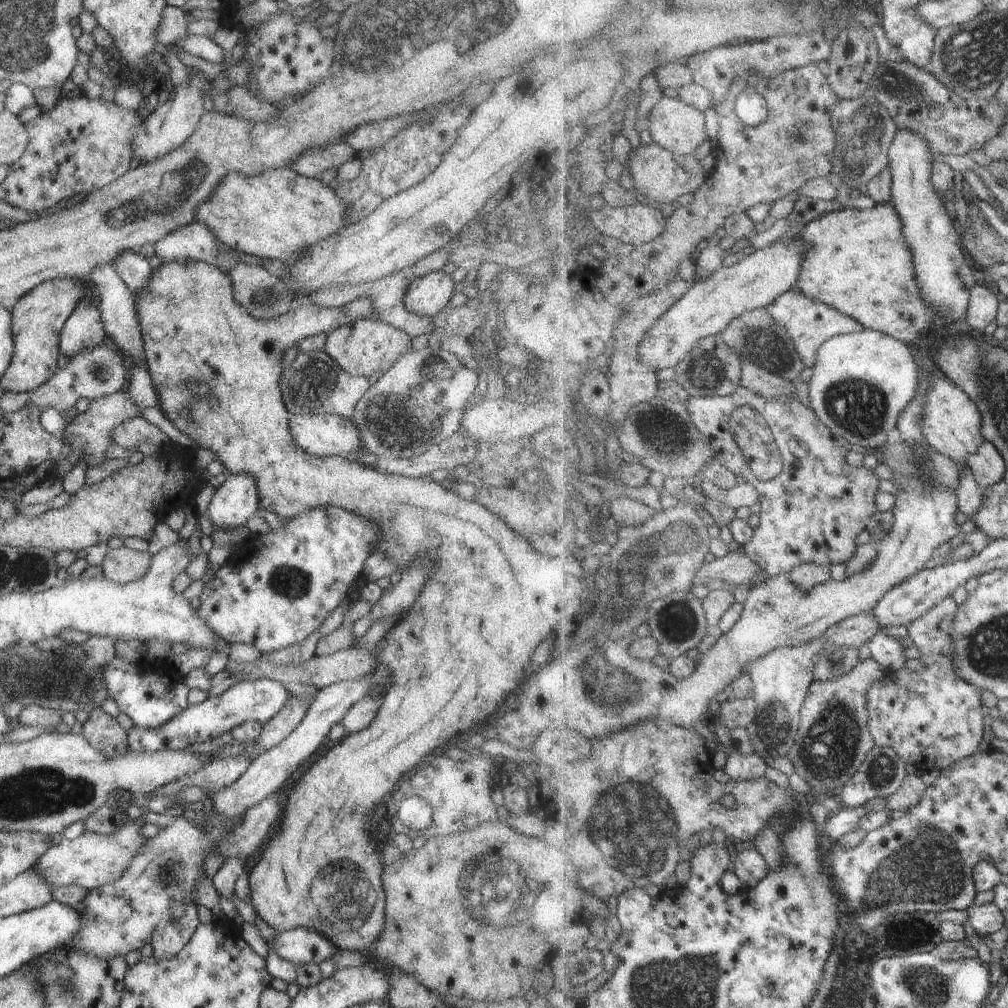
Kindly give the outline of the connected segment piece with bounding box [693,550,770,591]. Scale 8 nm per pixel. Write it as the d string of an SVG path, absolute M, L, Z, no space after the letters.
M746 550L732 551L728 556L716 558L711 563L705 563L696 574L694 590L710 580L722 580L732 585L746 584L749 588L759 580L770 577L767 570L758 561L752 560Z

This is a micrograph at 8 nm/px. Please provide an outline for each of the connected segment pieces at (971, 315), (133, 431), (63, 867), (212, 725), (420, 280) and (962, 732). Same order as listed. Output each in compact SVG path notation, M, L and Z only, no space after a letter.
M978 283L970 296L967 312L968 325L983 333L994 320L999 318L1001 301L1001 294L996 288Z
M141 416L125 420L113 428L110 434L114 443L129 450L134 450L140 443L152 443L158 447L167 440L166 433L158 426L146 422Z
M126 819L112 834L99 835L84 831L73 839L63 838L60 844L51 846L39 859L34 868L53 888L75 884L87 891L117 881L127 869L130 861L136 856L139 848L147 844L147 839L140 833L144 821Z
M266 677L237 682L219 695L208 696L200 704L188 705L178 716L158 728L147 729L134 725L127 733L128 749L132 752L186 749L195 742L204 742L231 731L243 722L258 721L265 724L283 707L288 695L290 693L281 682Z
M432 271L414 278L406 289L404 304L406 310L433 318L454 296L455 282L444 271Z
M949 596L908 628L913 642L922 651L921 659L925 669L889 671L885 679L871 688L868 696L870 726L878 746L895 748L906 762L913 762L920 773L934 768L942 771L954 763L970 758L980 750L984 742L986 718L982 712L981 692L977 686L962 678L956 664L953 633L959 608L956 598Z

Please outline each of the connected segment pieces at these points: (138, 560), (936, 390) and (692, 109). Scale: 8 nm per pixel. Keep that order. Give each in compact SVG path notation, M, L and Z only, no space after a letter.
M122 545L107 552L101 564L103 575L120 584L137 581L148 572L151 558L152 554L148 551L140 552Z
M933 376L927 396L925 418L921 420L920 426L927 442L955 460L960 468L969 465L970 456L980 451L986 440L982 430L982 410L961 385L946 376Z
M667 95L651 112L652 120L647 124L656 143L664 145L677 155L692 155L706 142L706 114L694 105L686 104L680 97Z

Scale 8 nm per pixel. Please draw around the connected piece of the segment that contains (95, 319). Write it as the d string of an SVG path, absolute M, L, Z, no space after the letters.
M86 294L63 324L59 352L68 359L81 350L101 345L106 337L99 308L94 307L91 297Z

